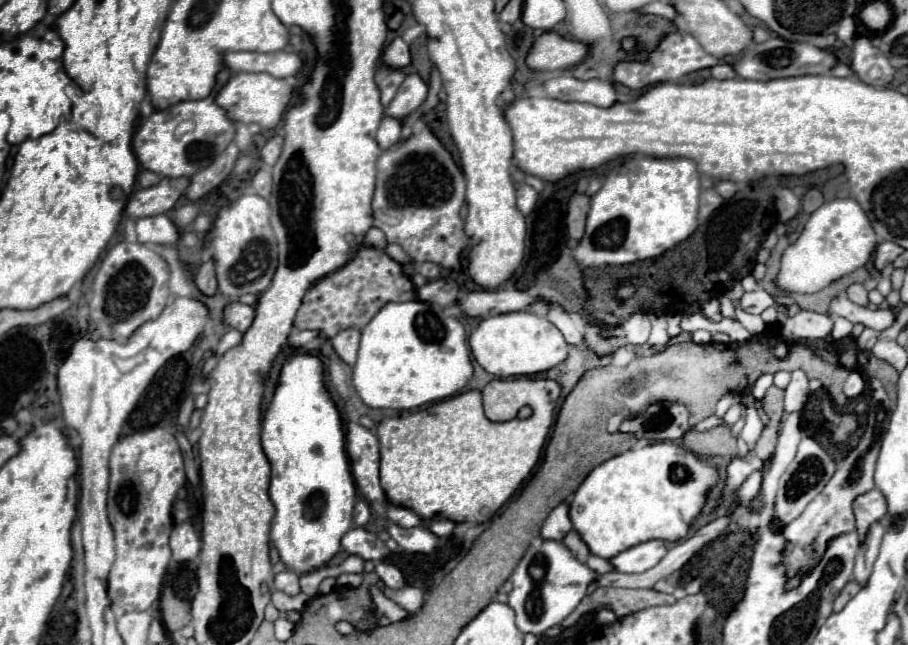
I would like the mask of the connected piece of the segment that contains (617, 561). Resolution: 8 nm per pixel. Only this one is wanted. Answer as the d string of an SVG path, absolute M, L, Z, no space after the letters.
M649 540L643 544L637 544L621 554L617 554L615 558L611 558L611 566L617 572L625 572L625 574L639 574L639 572L647 572L651 570L655 564L659 564L659 560L667 554L665 542L661 540Z

